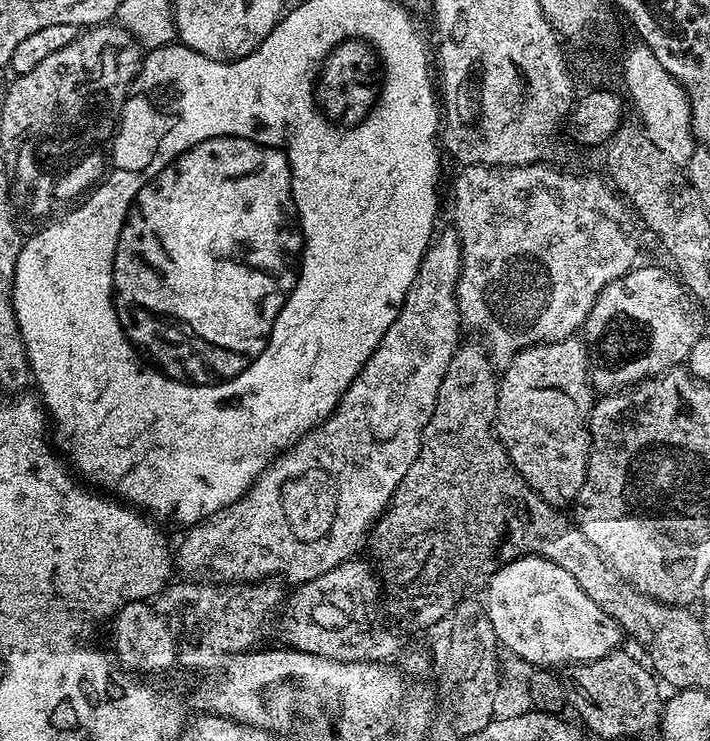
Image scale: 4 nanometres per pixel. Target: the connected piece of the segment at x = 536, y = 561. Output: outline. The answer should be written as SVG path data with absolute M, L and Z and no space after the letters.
M519 556L509 564L499 565L493 576L488 579L486 591L488 591L487 616L493 623L499 646L512 647L519 658L535 665L537 669L560 670L565 666L590 663L621 647L620 624L614 622L614 618L610 618L610 614L606 614L596 604L584 602L588 599L586 590L582 590L582 586L578 586L578 582L574 582L573 576L568 571L562 570L562 566L546 558Z

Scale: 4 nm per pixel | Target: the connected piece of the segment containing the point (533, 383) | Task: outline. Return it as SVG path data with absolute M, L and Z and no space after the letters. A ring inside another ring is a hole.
M575 335L548 344L536 344L507 361L508 368L498 380L496 390L496 436L508 450L510 462L520 472L528 487L547 504L571 505L580 493L588 469L588 418L592 415L594 389L588 379L588 350L583 339Z

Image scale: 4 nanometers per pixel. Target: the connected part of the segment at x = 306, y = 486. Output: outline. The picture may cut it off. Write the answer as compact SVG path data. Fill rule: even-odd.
M448 226L444 233L441 231L435 237L433 243L428 245L428 253L422 258L418 274L406 294L406 298L400 303L398 318L386 330L380 345L374 350L374 354L362 366L362 370L354 378L354 382L346 390L346 394L340 400L340 404L332 411L327 420L323 420L318 427L306 433L302 439L293 444L287 452L280 453L275 460L264 467L262 474L252 483L252 487L245 492L242 498L238 498L229 508L211 517L205 518L198 524L191 525L180 544L180 553L174 556L175 567L184 574L215 574L214 578L222 582L256 582L267 578L274 578L280 574L288 576L292 586L306 583L308 580L318 578L319 575L330 571L344 560L351 560L357 555L356 547L361 547L366 533L376 523L378 517L384 513L392 500L394 490L402 478L406 478L406 470L414 466L414 462L420 453L420 435L424 433L426 422L430 422L430 414L434 414L434 406L438 402L438 386L442 386L442 378L446 378L446 370L450 366L450 358L456 352L461 343L462 325L460 323L460 311L456 305L456 283L460 277L460 240L456 237L455 227Z

